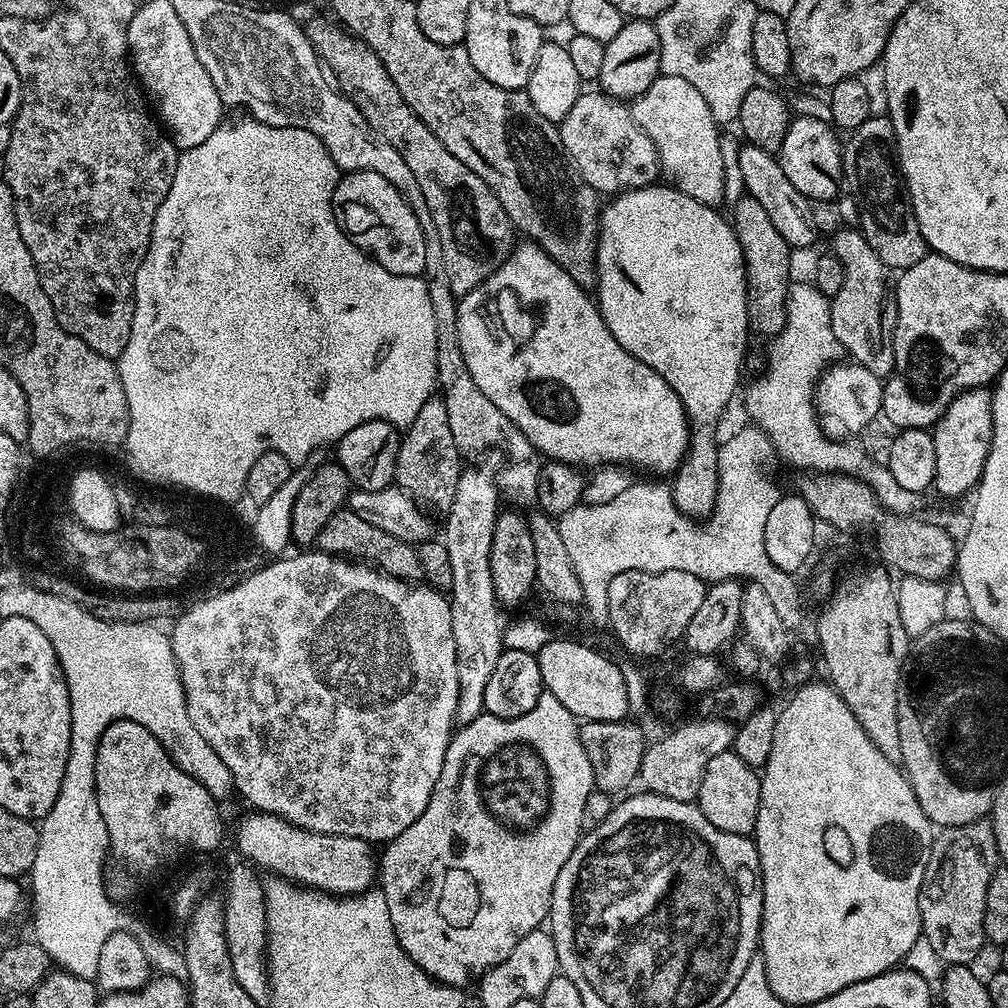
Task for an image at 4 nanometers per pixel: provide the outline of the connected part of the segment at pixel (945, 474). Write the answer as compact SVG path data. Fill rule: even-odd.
M987 387L971 388L968 392L960 392L950 402L950 406L942 414L942 418L931 429L934 438L934 454L938 459L934 461L934 488L944 496L964 496L973 491L980 482L980 475L984 472L986 458L990 454L992 445L992 431L994 418L992 417L992 392Z

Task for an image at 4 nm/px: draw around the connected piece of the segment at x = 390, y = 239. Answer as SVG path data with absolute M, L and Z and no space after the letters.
M346 172L341 175L332 195L332 212L336 221L348 237L371 256L383 268L390 270L390 274L399 276L423 276L426 266L426 238L422 238L422 226L418 226L418 218L406 198L382 174L373 172Z

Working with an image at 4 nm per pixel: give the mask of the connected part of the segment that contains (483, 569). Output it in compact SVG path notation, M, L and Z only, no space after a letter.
M465 467L458 478L454 502L446 510L448 521L445 522L444 533L442 533L446 554L450 554L450 578L452 579L450 603L454 626L454 650L458 654L459 694L456 722L460 726L474 722L474 718L478 718L484 712L486 682L490 682L490 674L494 674L494 666L498 666L498 658L505 650L506 620L500 617L502 605L496 599L494 580L490 578L490 548L494 542L494 522L501 508L502 497L500 489L496 486L495 471L491 467L489 469Z

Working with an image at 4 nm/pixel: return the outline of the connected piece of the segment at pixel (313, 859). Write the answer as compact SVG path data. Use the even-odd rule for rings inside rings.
M253 811L251 815L236 828L236 848L249 865L332 896L356 896L373 887L378 876L378 856L375 851L372 853L369 841L357 836L308 832L268 812Z

